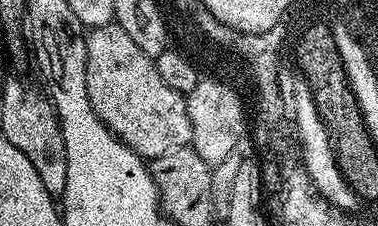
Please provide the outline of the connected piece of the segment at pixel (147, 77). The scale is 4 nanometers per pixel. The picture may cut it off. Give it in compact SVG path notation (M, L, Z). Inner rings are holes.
M116 24L93 27L86 34L86 91L88 100L102 123L143 160L153 160L164 156L164 152L191 145L192 120L188 120L186 95L164 84L160 72L156 72L154 59L140 52L132 36L128 36L128 32L124 32L124 28Z

